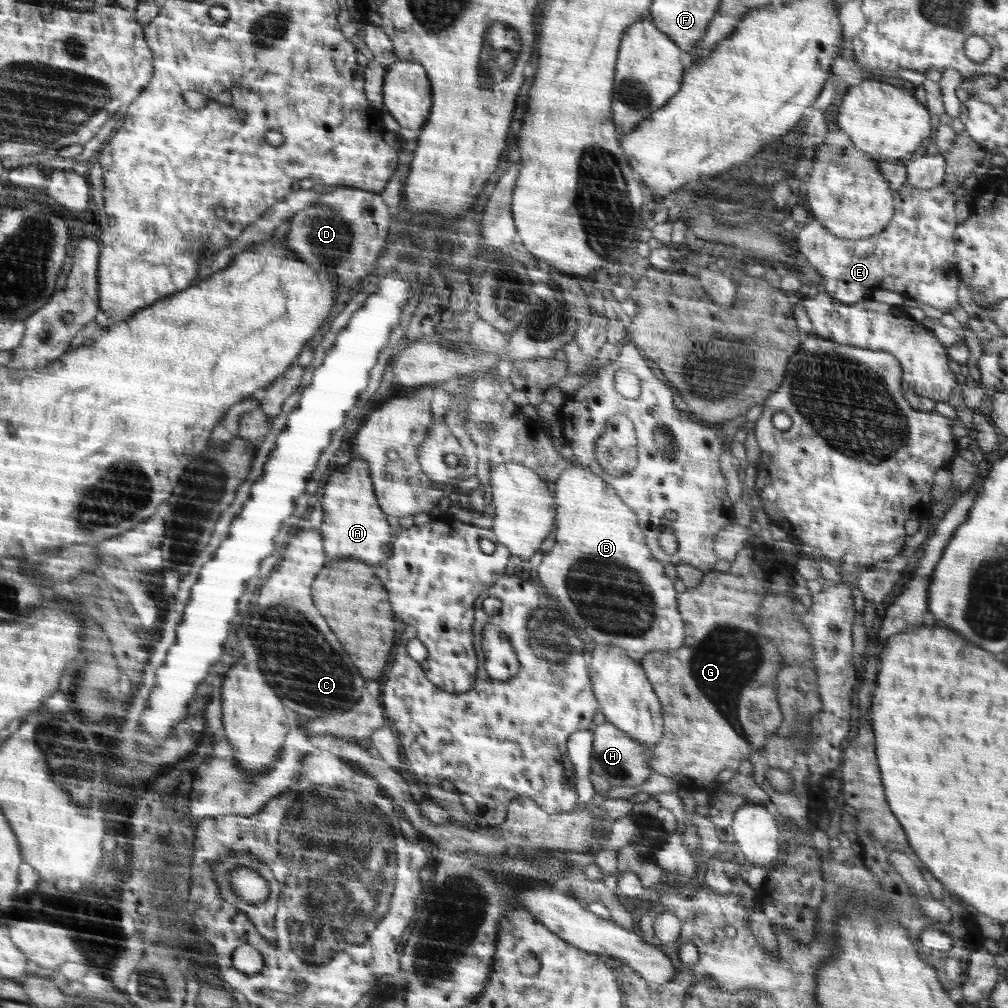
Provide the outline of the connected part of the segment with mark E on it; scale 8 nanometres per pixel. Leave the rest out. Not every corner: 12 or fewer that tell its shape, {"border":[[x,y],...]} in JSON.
{"border":[[894,192],[886,231],[808,220],[798,249],[844,304],[958,306],[956,198]]}

